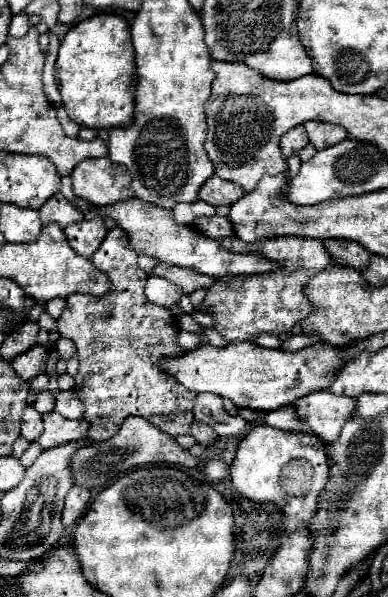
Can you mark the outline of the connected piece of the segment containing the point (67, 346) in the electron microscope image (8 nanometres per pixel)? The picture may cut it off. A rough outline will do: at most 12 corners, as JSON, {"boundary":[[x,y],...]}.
{"boundary":[[60,338],[56,344],[58,358],[70,360],[76,356],[74,342]]}

